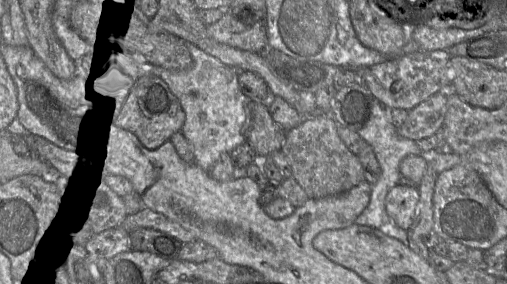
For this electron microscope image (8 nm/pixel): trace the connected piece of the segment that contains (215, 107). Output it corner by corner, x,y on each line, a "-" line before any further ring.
187,45
187,48
193,59
191,68
182,71
170,71
154,66
154,74
161,77
179,100
185,112
185,122
181,131
192,146
194,163
209,172
223,152
230,153
235,147
246,142
251,126
251,100
242,93
239,87
238,70
225,65
214,56
208,55
196,45

